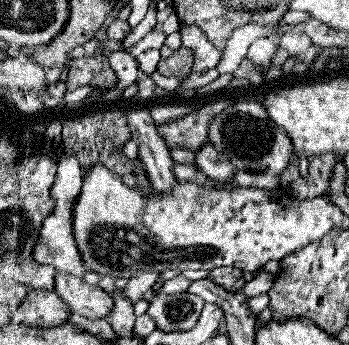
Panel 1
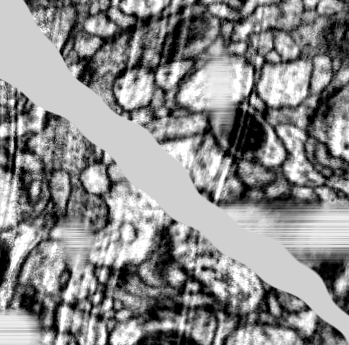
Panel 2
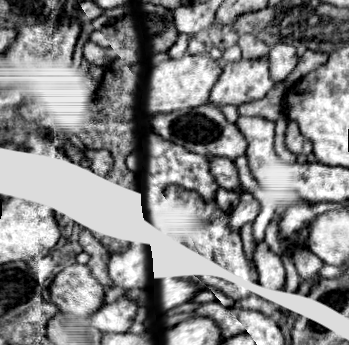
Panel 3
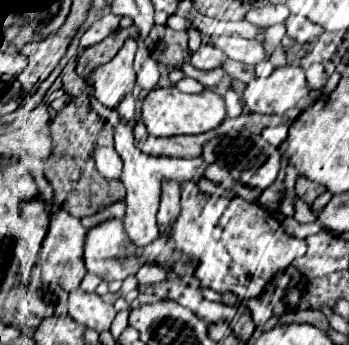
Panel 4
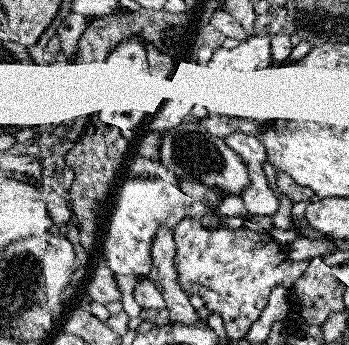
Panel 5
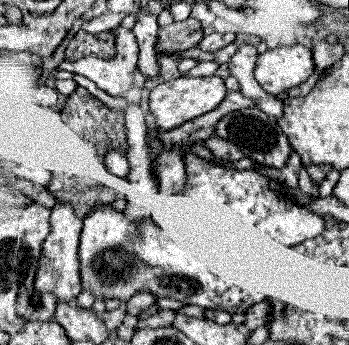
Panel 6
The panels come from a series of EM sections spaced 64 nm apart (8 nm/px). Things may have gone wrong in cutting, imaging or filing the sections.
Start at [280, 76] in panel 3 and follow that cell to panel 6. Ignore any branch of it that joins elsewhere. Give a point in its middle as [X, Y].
[324, 56]

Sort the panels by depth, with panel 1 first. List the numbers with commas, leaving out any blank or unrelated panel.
1, 6, 4, 5, 2, 3

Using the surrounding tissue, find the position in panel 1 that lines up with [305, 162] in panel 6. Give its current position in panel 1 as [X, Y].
[303, 153]

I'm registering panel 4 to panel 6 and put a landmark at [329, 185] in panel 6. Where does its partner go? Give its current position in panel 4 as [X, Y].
[321, 206]

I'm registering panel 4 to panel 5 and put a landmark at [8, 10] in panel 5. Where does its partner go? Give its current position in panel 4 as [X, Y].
[19, 58]

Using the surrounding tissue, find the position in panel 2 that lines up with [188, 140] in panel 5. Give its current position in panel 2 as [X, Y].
[243, 121]

